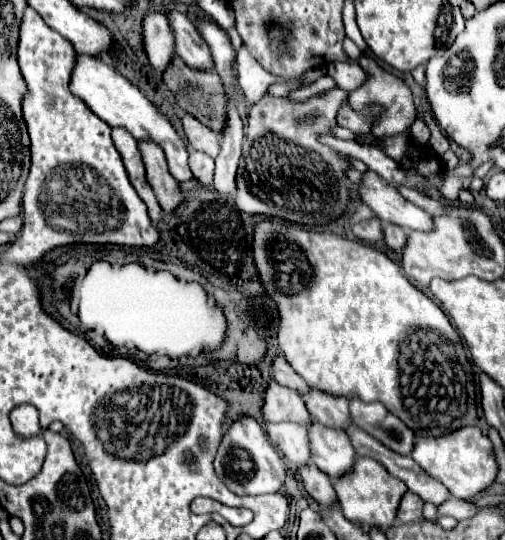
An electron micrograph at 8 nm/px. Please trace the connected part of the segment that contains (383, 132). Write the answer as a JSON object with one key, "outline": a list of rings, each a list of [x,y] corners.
{"outline":[[[362,56],[358,60],[358,64],[366,70],[368,78],[366,78],[364,84],[349,94],[348,100],[350,100],[350,104],[356,110],[362,110],[366,104],[382,104],[386,108],[386,112],[380,116],[380,120],[372,128],[372,134],[376,138],[392,138],[392,136],[398,136],[398,134],[406,134],[410,130],[412,122],[416,120],[416,106],[412,102],[410,88],[402,80],[398,80],[394,74],[380,68],[378,62],[372,56]]]}

